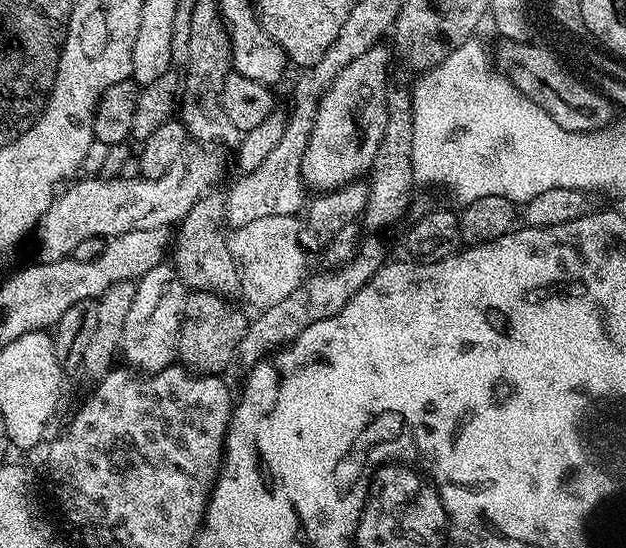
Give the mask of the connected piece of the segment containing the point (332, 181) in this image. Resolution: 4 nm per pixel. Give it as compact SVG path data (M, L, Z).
M380 44L369 48L369 52L363 53L362 56L357 56L357 60L353 60L353 64L349 64L345 68L341 68L341 72L337 76L337 80L333 80L331 87L325 92L325 96L319 102L319 107L315 113L315 123L313 124L313 132L309 136L309 144L305 148L305 156L303 157L303 163L301 164L301 172L303 173L304 183L308 187L311 186L315 192L324 192L328 190L335 190L339 186L345 185L347 182L354 182L360 179L363 175L366 175L370 171L373 164L373 156L377 153L377 146L381 142L382 136L384 136L385 122L386 122L386 88L389 71L392 69L391 58L393 54L390 49L386 50L386 45Z

